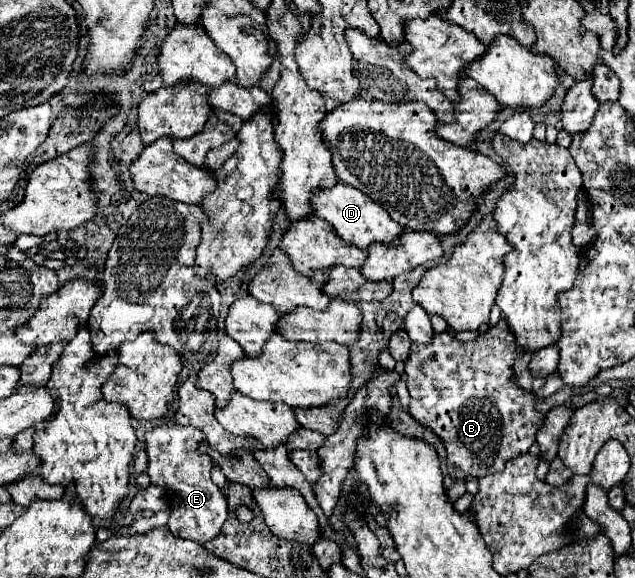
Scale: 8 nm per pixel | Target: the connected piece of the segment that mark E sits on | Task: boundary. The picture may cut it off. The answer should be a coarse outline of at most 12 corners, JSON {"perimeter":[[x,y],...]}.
{"perimeter":[[197,427],[145,433],[151,485],[171,533],[207,543],[227,499]]}

